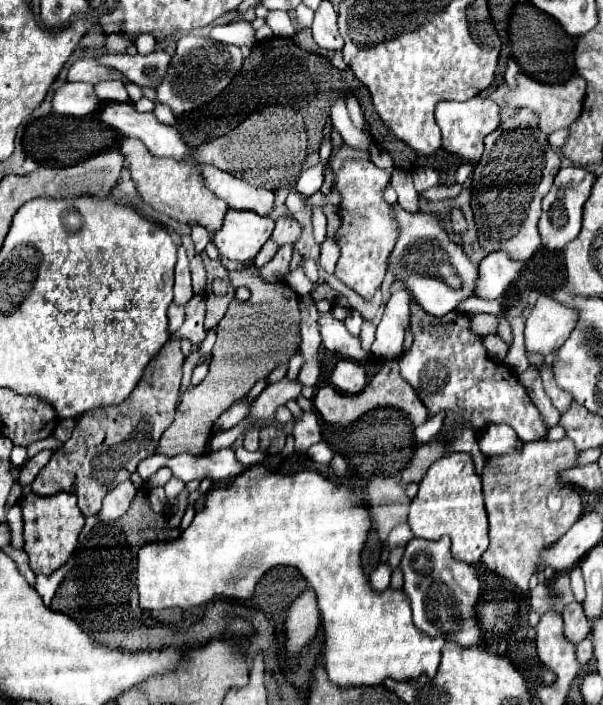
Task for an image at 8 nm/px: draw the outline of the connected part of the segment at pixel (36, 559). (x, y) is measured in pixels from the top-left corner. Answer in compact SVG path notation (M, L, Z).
M28 492L20 498L20 508L24 518L24 552L30 556L30 568L34 574L50 576L72 558L78 546L78 536L84 528L84 516L76 506L74 494L68 492L58 492L54 496Z

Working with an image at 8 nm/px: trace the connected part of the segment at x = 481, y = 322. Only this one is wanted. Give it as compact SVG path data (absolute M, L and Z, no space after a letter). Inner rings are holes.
M476 314L472 318L472 324L474 324L474 330L480 334L480 336L490 336L490 334L498 334L498 326L500 326L500 320L492 314Z

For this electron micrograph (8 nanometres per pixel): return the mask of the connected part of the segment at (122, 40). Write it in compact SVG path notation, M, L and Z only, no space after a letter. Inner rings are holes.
M108 34L106 36L106 44L104 44L104 52L126 52L128 46L136 44L136 38L128 38L124 34Z

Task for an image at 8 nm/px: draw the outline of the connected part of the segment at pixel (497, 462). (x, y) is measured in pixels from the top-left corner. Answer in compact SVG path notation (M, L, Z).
M562 438L558 442L526 442L520 448L504 454L504 456L490 456L482 470L484 480L484 504L490 520L490 546L482 556L482 562L496 572L498 576L510 580L520 594L528 594L528 580L532 574L538 572L540 552L556 544L568 528L582 516L582 498L578 490L570 484L558 480L562 470L574 468L578 462L580 450L574 446L570 438Z

